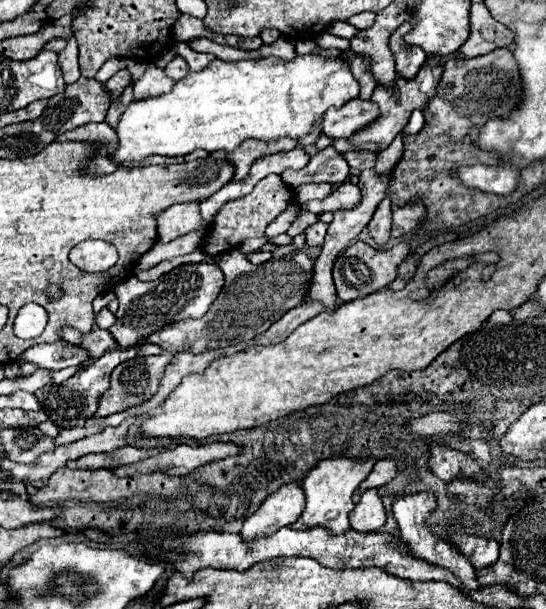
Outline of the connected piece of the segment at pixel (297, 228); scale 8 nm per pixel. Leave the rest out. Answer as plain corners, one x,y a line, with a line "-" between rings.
301,210
301,214
297,216
297,220
291,224
291,228
287,230
287,235
290,237
295,237
296,235
301,234
309,224
315,224
317,222
317,216
315,214
309,214
305,210

